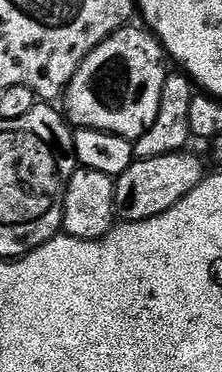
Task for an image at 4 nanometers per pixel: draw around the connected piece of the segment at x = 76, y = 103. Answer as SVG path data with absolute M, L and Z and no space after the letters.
M134 28L117 29L112 36L104 39L104 43L100 43L100 47L88 54L84 63L80 63L64 94L64 113L71 126L137 139L148 127L152 127L152 123L156 123L156 115L160 111L160 91L164 91L164 79L168 76L168 54L153 33L145 28Z

